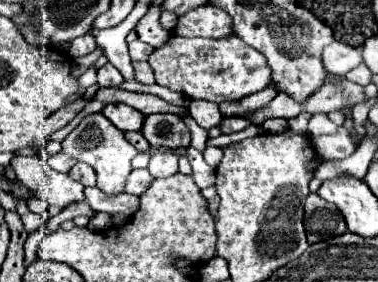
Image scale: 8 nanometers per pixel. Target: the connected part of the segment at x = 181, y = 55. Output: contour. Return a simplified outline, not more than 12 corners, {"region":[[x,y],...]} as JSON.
{"region":[[171,35],[149,65],[189,99],[239,101],[271,69],[239,37]]}

